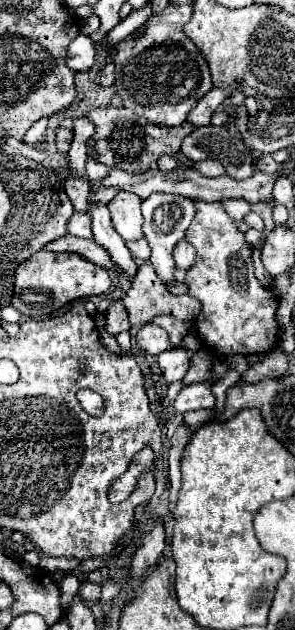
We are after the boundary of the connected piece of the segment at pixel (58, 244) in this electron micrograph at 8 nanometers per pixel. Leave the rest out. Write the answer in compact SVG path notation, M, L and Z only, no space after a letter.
M65 235L65 237L55 239L49 245L45 245L45 249L49 249L49 251L71 251L71 253L79 253L87 261L91 261L91 263L107 269L107 271L115 271L117 275L121 275L121 269L117 269L113 265L113 259L109 257L109 251L105 247L97 245L97 241L93 241L93 239L77 239L77 237Z

